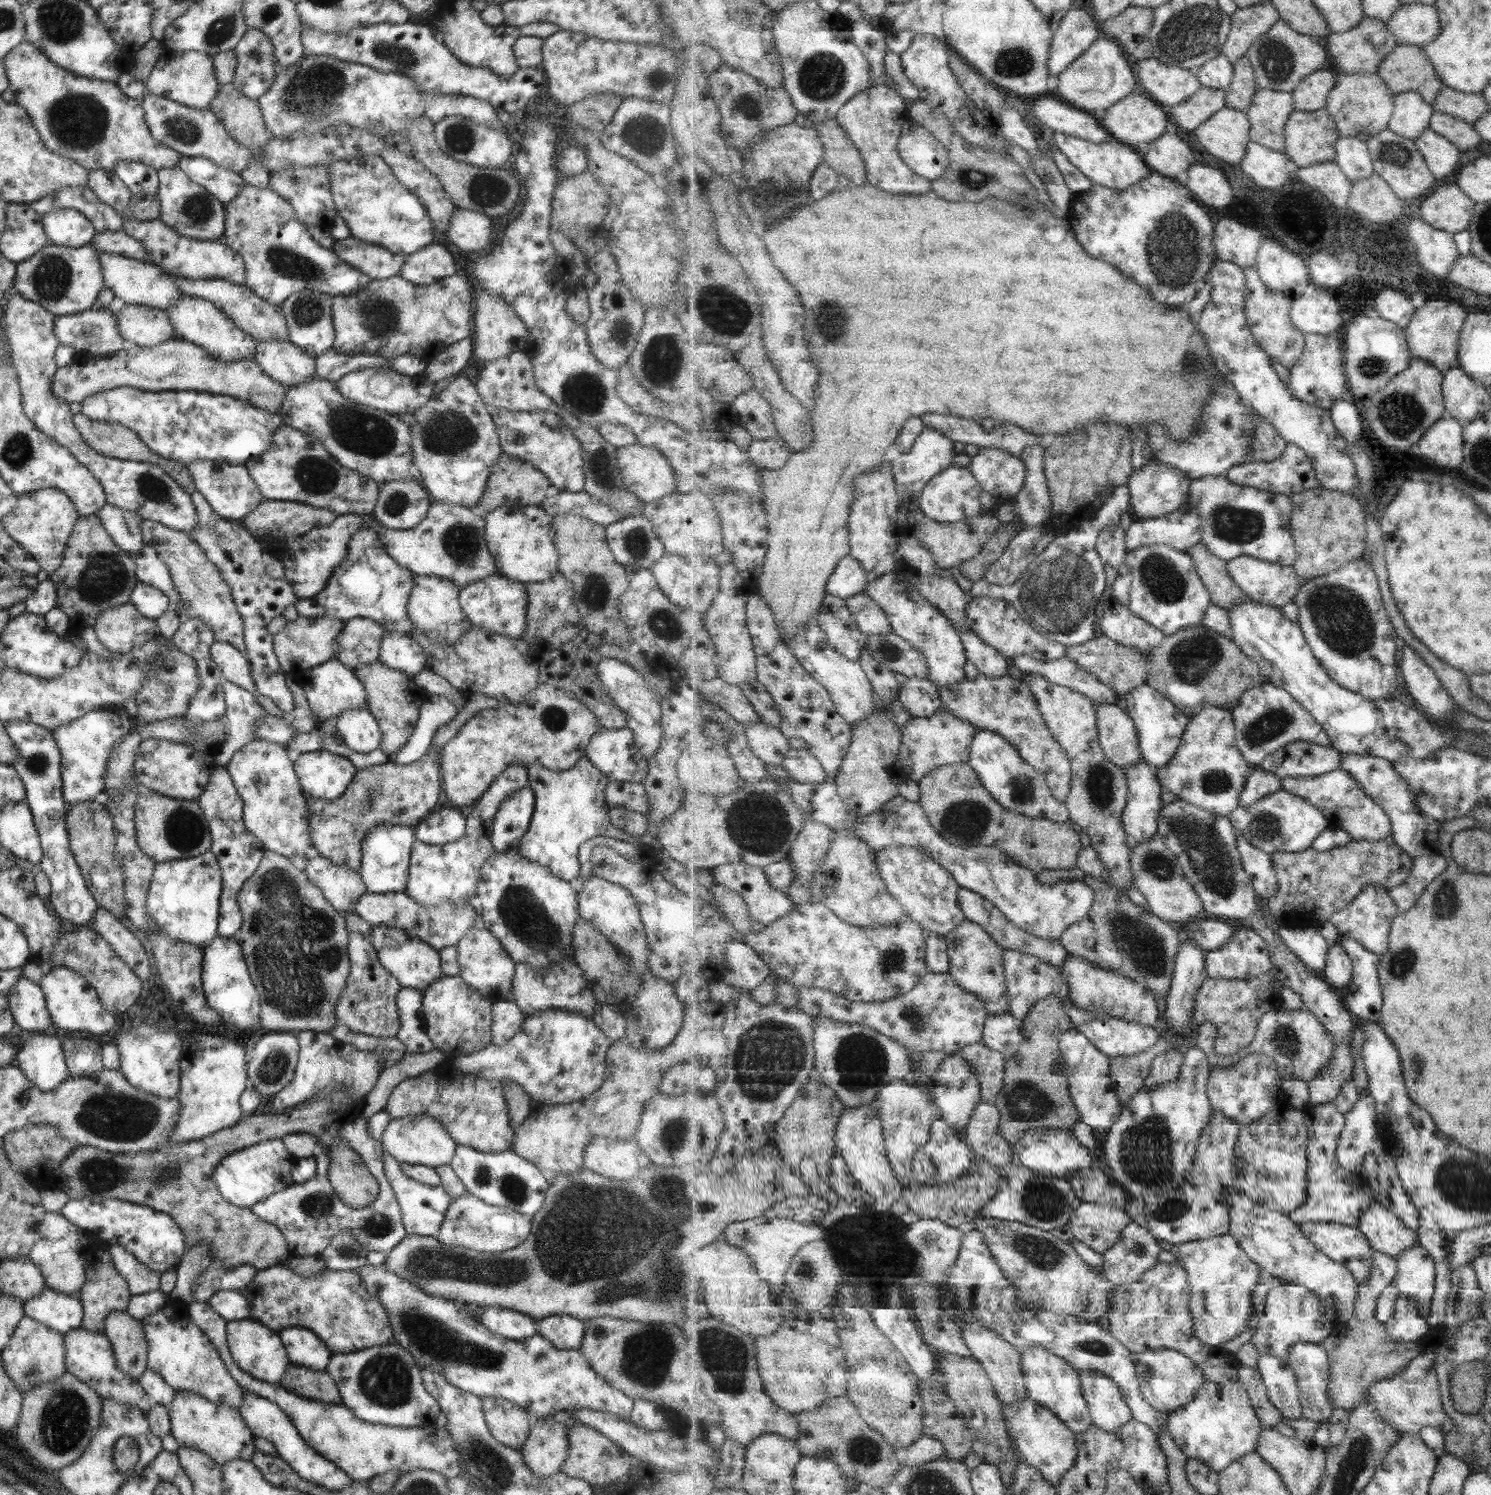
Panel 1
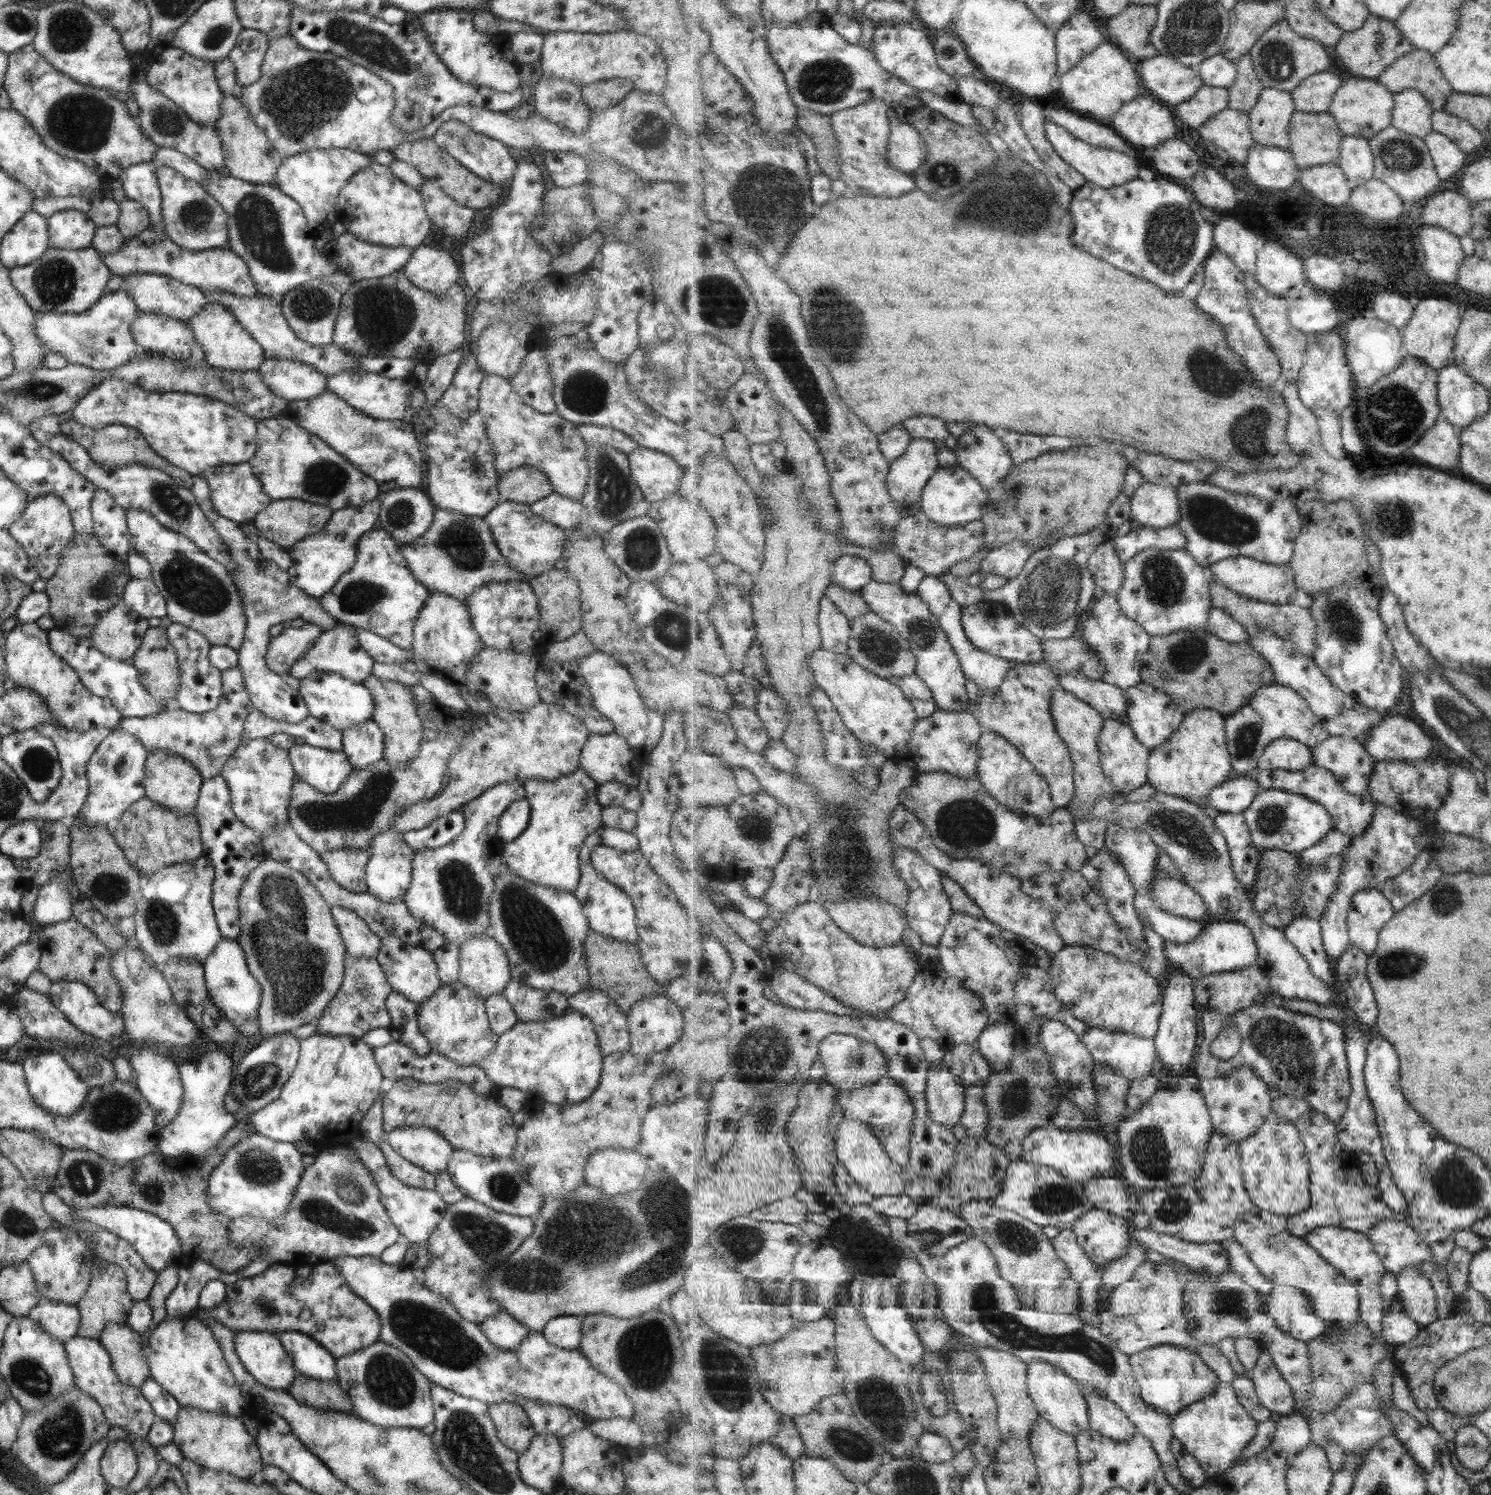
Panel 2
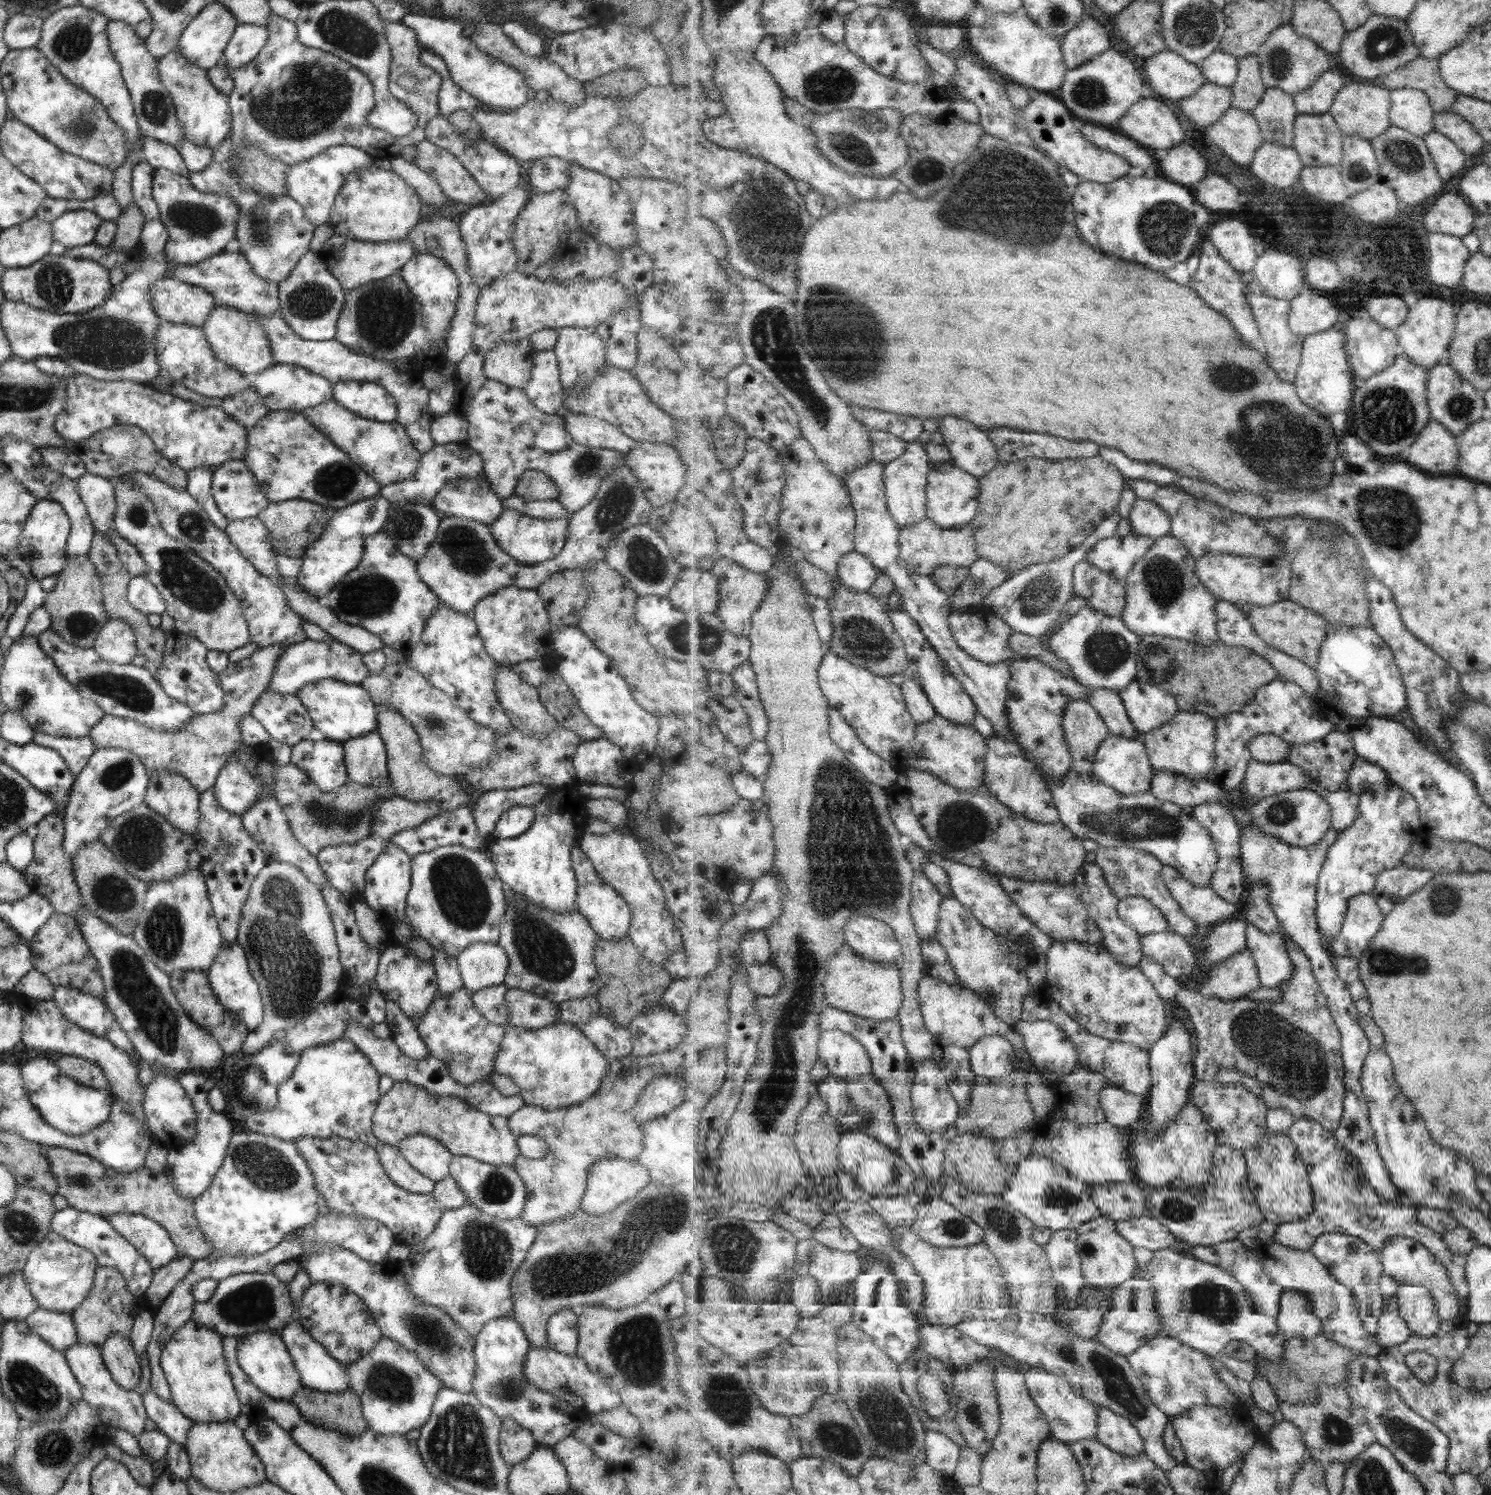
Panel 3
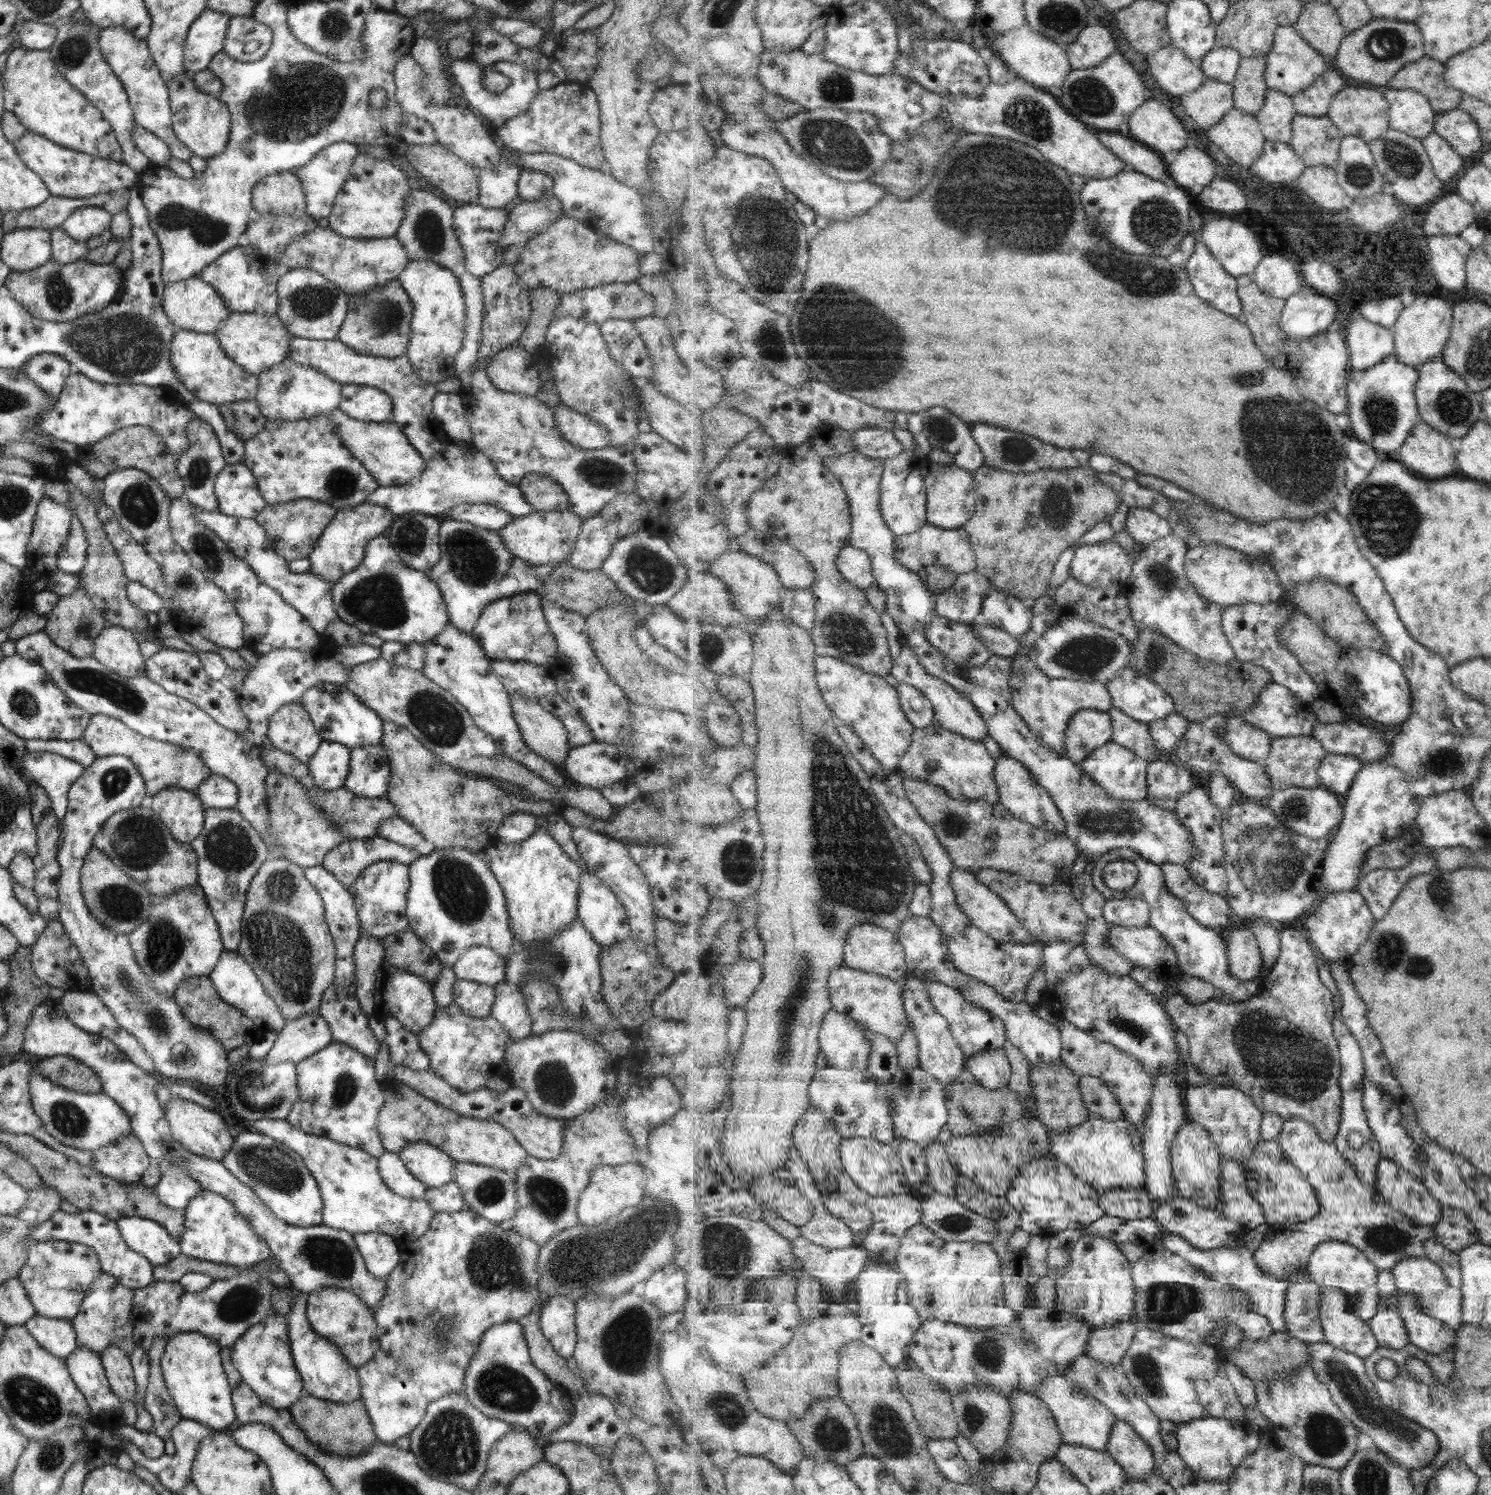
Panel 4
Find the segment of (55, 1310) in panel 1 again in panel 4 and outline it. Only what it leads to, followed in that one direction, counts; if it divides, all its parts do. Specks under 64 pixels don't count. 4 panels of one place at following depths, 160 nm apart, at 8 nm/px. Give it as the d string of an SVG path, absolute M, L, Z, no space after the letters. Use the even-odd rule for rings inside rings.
M35 1314L27 1320L24 1327L37 1344L55 1358L67 1358L78 1347L70 1321Z

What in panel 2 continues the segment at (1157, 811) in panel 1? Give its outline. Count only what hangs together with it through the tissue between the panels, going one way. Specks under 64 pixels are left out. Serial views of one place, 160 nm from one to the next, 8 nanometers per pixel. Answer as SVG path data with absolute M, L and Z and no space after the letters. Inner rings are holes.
M1113 824L1106 830L1105 843L1127 869L1137 892L1145 889L1149 894L1156 879L1160 846L1141 829L1127 831Z

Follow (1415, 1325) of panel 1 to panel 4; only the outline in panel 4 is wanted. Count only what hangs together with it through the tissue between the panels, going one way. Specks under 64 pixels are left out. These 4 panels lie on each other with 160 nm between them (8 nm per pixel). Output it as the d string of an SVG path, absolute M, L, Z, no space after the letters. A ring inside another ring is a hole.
M1380 1295L1379 1310L1374 1318L1367 1320L1369 1328L1373 1328L1379 1347L1401 1349L1410 1343L1410 1333L1406 1321L1397 1312L1397 1295Z

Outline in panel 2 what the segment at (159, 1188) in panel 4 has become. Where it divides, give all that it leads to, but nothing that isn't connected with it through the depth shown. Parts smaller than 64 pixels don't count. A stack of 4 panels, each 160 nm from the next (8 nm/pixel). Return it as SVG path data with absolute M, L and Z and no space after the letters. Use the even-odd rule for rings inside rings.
M219 1048L203 1054L195 1062L185 1062L179 1066L183 1089L181 1108L175 1118L159 1130L156 1146L159 1153L171 1158L202 1160L216 1148L224 1134L235 1126L233 1115L224 1111L222 1101L223 1095L230 1090L231 1066L231 1058Z

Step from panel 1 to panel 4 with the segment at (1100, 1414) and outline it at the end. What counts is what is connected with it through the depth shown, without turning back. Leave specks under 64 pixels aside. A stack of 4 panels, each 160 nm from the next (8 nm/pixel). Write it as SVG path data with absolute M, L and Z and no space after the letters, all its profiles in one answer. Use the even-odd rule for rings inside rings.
M1116 1419L1108 1451L1135 1478L1149 1478L1157 1471L1154 1452L1150 1445L1143 1440L1134 1425L1125 1420Z

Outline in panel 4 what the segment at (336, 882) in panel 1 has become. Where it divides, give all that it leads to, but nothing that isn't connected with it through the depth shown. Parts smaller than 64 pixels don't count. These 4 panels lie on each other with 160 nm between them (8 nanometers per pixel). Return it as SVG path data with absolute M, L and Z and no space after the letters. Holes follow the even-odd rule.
M375 835L341 841L324 854L320 865L348 889L357 880L359 873L370 864L381 860L394 860L399 864L408 865L419 857L415 849Z

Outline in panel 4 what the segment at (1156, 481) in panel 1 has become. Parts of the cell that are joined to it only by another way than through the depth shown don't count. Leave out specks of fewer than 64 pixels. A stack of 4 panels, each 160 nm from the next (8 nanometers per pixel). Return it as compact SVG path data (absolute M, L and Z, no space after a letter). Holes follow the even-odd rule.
M1130 507L1127 515L1126 530L1134 541L1145 547L1173 533L1166 517L1148 508L1133 507Z

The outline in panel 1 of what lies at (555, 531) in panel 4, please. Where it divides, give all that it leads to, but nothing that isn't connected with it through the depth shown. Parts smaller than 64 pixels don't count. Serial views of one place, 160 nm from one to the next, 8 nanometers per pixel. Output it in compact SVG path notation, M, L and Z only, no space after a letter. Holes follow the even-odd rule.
M503 505L490 510L484 518L484 541L499 575L518 583L536 583L558 570L558 553L551 538L552 519L538 505Z

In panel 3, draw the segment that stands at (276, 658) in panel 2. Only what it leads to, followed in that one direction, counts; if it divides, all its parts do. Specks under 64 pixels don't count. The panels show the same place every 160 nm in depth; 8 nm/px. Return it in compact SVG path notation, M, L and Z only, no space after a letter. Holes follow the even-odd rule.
M267 645L239 662L227 664L218 673L219 684L224 692L223 708L219 712L197 714L178 732L151 730L133 720L104 714L86 735L91 739L95 751L119 748L135 753L148 775L161 771L177 772L200 794L213 787L219 770L227 762L229 752L235 752L237 745L242 744L237 728L239 717L249 713L259 695L266 690L275 659L287 645Z

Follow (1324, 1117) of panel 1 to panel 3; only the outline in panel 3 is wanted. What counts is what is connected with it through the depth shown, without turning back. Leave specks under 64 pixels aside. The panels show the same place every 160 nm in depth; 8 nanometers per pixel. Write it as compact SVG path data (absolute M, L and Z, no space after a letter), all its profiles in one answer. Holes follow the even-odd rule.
M1310 1118L1296 1119L1287 1134L1297 1144L1302 1159L1310 1169L1310 1183L1314 1192L1314 1212L1301 1220L1282 1223L1275 1233L1275 1241L1289 1248L1309 1251L1322 1234L1327 1232L1347 1233L1358 1237L1371 1245L1377 1252L1387 1247L1389 1240L1405 1236L1417 1240L1435 1257L1441 1260L1450 1274L1458 1296L1462 1298L1463 1310L1469 1310L1469 1294L1466 1261L1467 1257L1451 1252L1447 1247L1444 1234L1426 1228L1418 1219L1417 1209L1403 1200L1385 1200L1377 1196L1366 1179L1358 1157L1349 1152L1342 1141L1335 1136L1335 1130L1327 1130L1317 1120Z

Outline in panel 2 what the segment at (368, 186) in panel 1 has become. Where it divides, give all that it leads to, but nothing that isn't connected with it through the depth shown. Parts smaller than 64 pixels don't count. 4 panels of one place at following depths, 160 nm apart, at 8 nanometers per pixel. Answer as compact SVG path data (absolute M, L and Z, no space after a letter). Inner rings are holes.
M373 161L344 184L336 198L336 208L336 220L346 232L367 244L414 249L422 244L431 228L419 191L399 180L388 166Z

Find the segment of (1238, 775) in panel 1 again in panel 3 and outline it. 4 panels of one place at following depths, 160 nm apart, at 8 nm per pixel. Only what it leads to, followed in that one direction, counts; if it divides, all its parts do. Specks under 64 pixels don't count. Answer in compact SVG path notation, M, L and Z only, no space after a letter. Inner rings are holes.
M1180 710L1169 723L1143 734L1143 741L1150 754L1154 774L1157 771L1171 771L1173 774L1187 775L1191 780L1203 780L1211 779L1218 767L1217 736L1218 727L1214 717L1203 712Z

